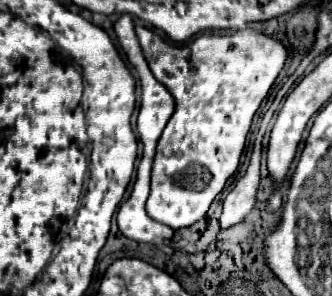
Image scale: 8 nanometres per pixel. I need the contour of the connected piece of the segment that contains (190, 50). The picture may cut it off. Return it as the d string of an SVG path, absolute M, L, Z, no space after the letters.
M138 26L136 32L154 78L166 86L166 90L172 94L176 102L176 110L158 140L146 212L156 222L180 230L192 226L194 222L206 216L212 200L222 192L226 180L238 168L252 118L260 108L262 100L266 98L270 86L278 78L280 70L284 68L288 50L280 40L266 36L264 32L254 28L244 28L238 32L200 34L184 42L184 46L166 42L156 30L146 26Z

